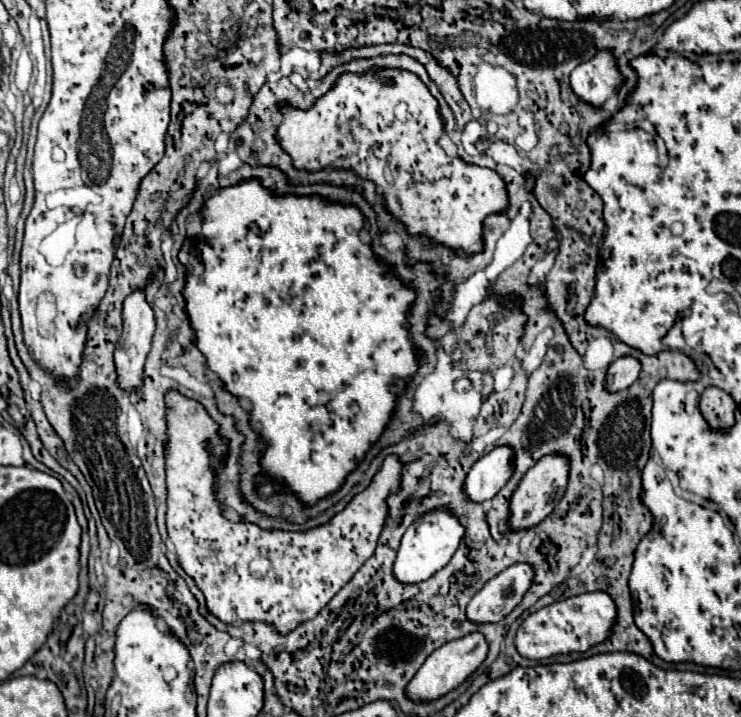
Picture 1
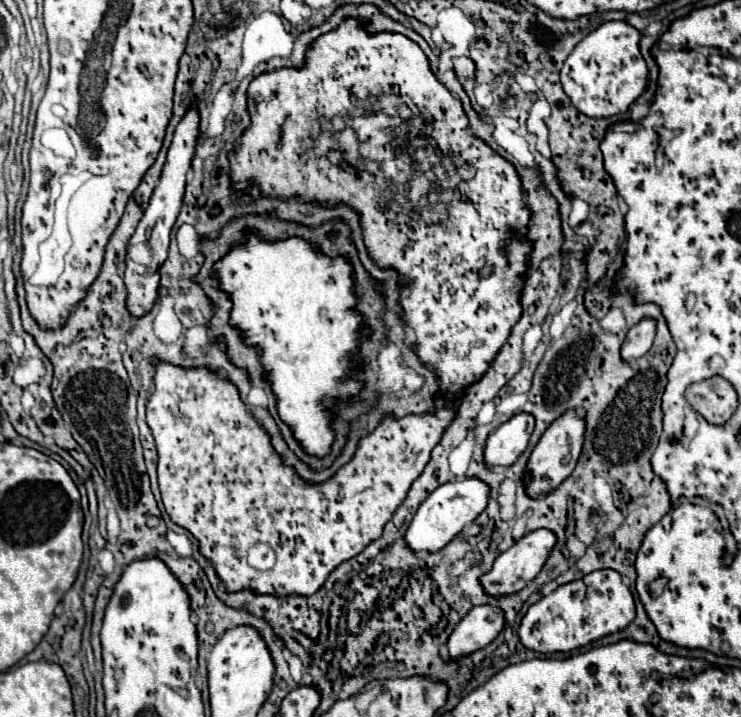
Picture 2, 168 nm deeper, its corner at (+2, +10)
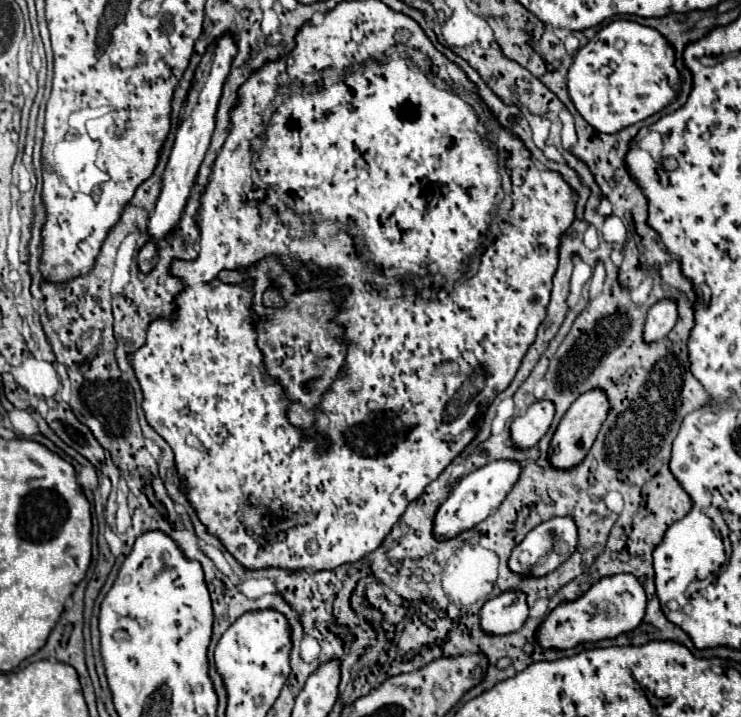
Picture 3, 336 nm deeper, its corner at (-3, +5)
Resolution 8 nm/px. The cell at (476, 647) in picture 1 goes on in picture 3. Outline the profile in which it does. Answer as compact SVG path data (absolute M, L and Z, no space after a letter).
M508 590L490 598L482 612L482 626L488 634L518 632L528 618L526 594L520 590Z

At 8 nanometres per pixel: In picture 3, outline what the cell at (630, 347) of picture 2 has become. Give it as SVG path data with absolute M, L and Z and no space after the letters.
M662 298L648 310L646 326L644 326L644 340L656 342L658 338L664 338L674 328L676 320L678 320L676 300Z

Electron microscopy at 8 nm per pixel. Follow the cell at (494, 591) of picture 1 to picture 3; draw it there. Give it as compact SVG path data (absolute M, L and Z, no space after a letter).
M572 516L550 518L538 524L534 530L530 530L528 536L514 548L510 562L508 562L510 570L528 572L534 576L550 574L552 570L556 570L562 562L566 562L572 556L572 552L576 550L576 542L578 542L578 530L576 530L576 522Z

